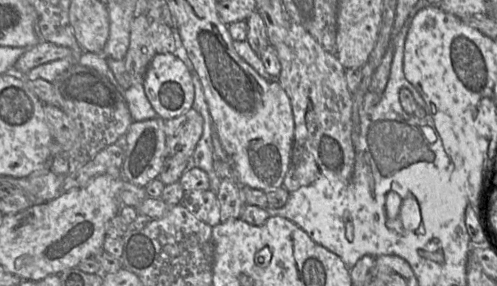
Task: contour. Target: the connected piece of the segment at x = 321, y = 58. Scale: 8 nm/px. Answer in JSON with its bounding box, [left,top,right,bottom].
[274,21,355,192]

